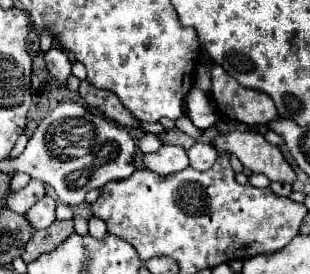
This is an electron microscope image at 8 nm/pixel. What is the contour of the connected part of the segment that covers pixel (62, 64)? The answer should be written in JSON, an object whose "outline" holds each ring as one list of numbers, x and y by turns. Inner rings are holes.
{"outline":[[50,48,46,54,44,54,44,60,46,60,46,68,50,72,50,76,58,82,58,84,66,84,68,76,70,76,70,60,66,56,66,52,62,48]]}

